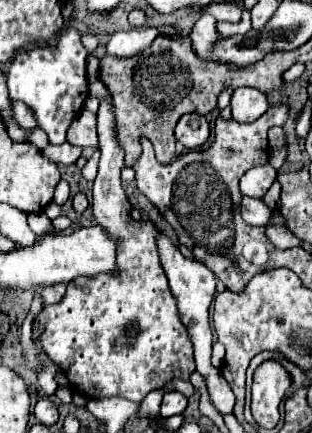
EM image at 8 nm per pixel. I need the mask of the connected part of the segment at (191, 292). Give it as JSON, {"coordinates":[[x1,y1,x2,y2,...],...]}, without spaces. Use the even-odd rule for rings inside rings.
{"coordinates":[[159,230,157,234,157,252,159,252,159,260,161,266,167,274,169,280,169,290,177,300,177,308,179,308,179,318,183,322,183,326,187,328,187,334,193,342,195,348,195,364,197,364,197,372,207,380,207,388,209,388,209,396,211,402,217,406,217,410,221,414,231,414,233,406,235,406,235,396,231,394,231,388,227,386,227,382,223,382,223,376,219,374,217,368,211,366,211,344,213,344,213,332,211,332,211,324,209,324,209,304,213,300,215,294,215,284,217,284,217,276,203,266,199,260,193,258,185,258,179,248,175,248,175,244]]}

